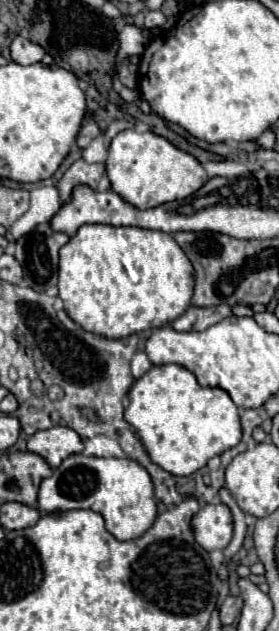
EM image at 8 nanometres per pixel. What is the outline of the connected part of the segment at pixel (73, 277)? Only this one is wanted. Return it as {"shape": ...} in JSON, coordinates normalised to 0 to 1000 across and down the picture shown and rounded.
{"shape":[[[305,355],[276,371],[211,396],[211,472],[233,482],[240,501],[276,510],[305,526],[441,536],[548,517],[591,517],[634,507],[685,482],[699,434],[677,409],[634,390],[613,371],[570,365],[470,361],[470,358],[376,358]]]}

